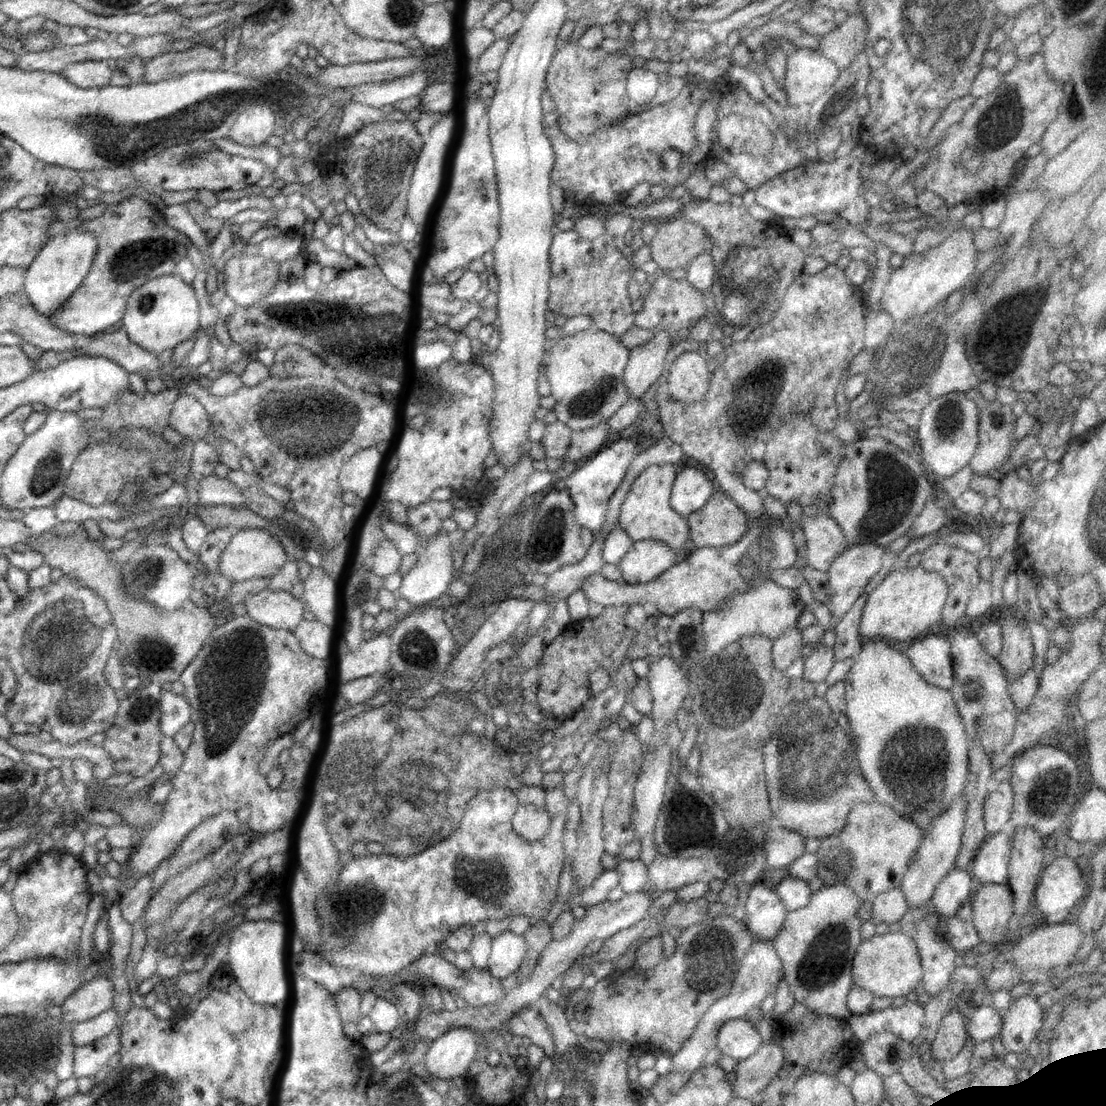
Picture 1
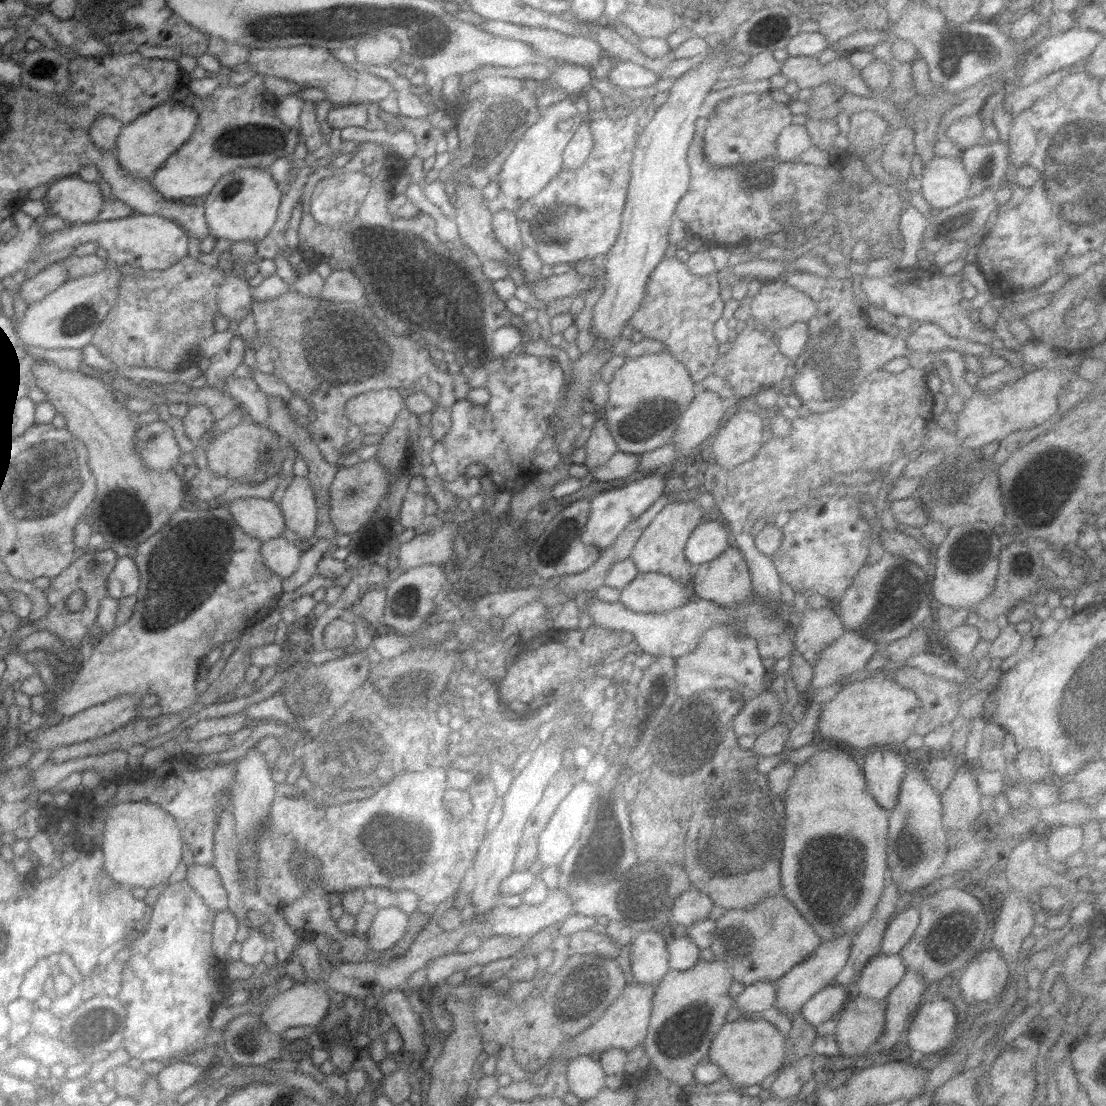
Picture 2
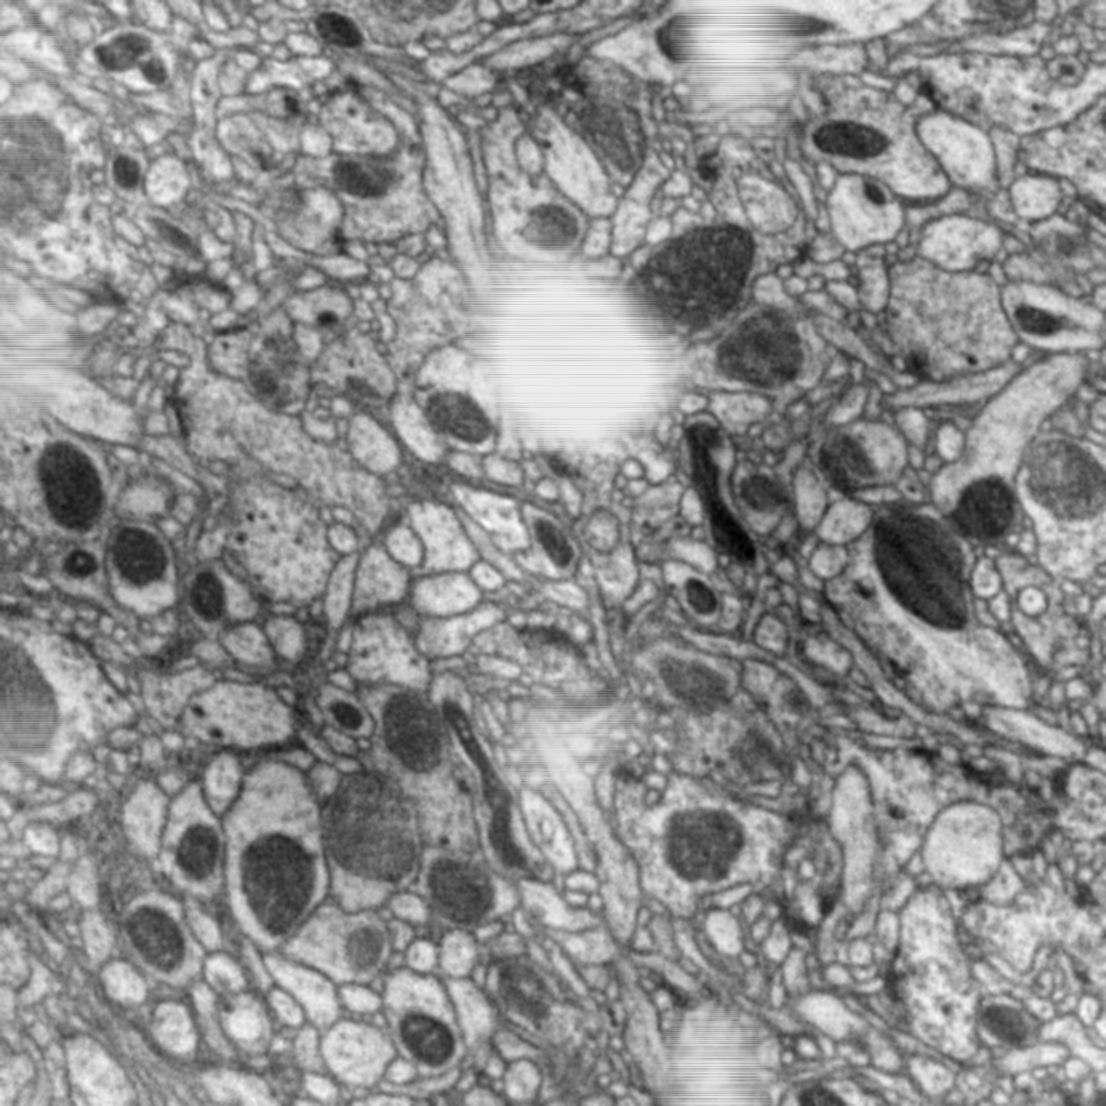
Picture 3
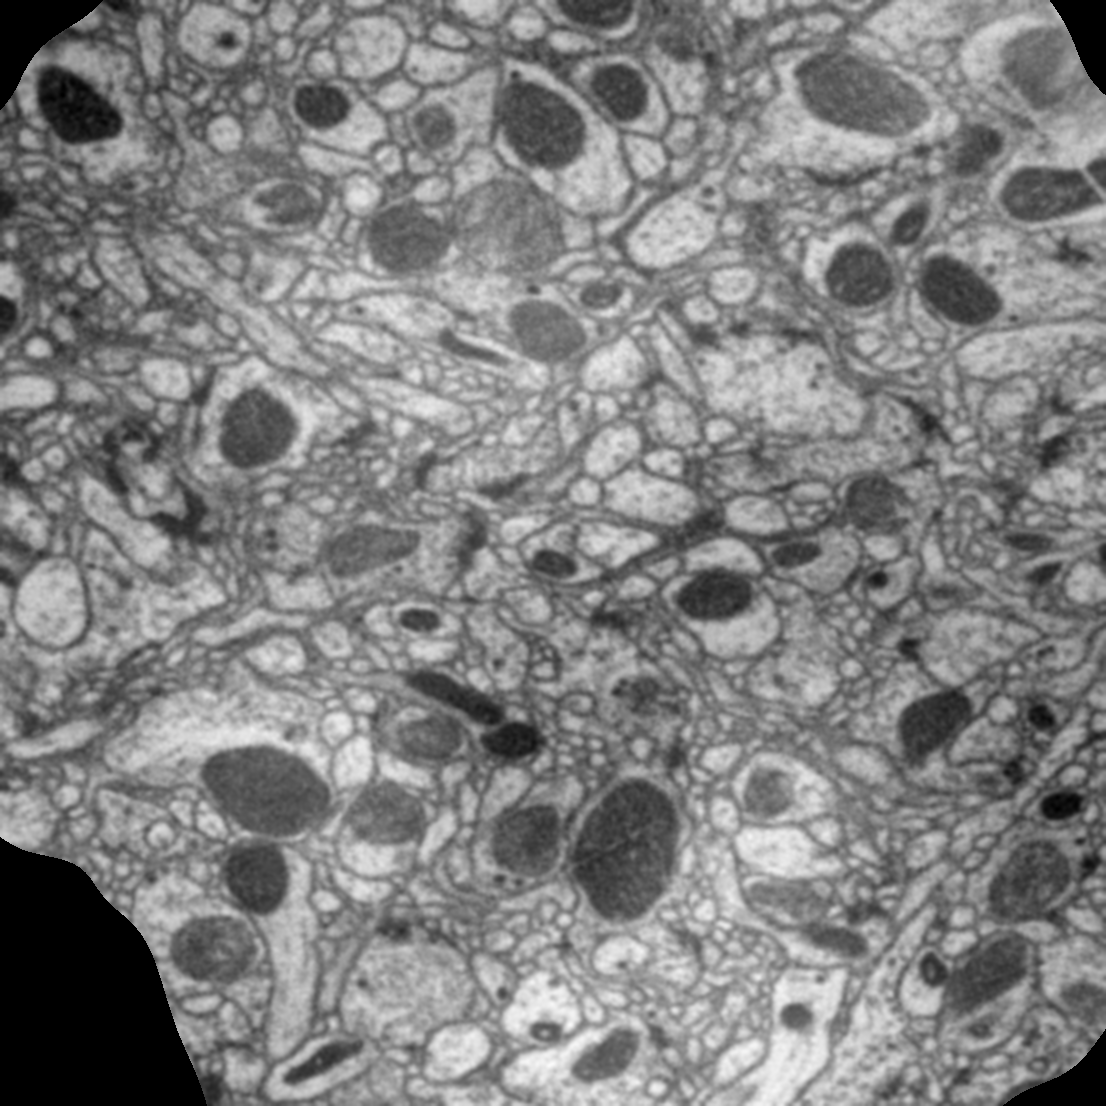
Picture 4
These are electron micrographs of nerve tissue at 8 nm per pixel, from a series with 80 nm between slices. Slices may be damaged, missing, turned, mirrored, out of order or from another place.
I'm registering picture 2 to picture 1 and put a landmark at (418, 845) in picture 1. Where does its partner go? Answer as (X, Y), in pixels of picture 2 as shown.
(344, 795)

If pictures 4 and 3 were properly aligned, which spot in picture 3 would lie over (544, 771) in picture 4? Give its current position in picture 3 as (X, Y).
(704, 395)

